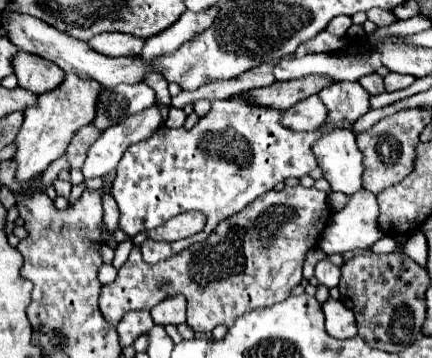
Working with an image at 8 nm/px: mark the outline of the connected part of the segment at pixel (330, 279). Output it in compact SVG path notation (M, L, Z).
M320 261L318 265L316 265L316 279L318 279L318 283L320 285L324 285L324 287L328 287L328 289L332 289L332 287L336 287L338 285L338 279L340 279L340 269L338 267L334 267L330 261Z

